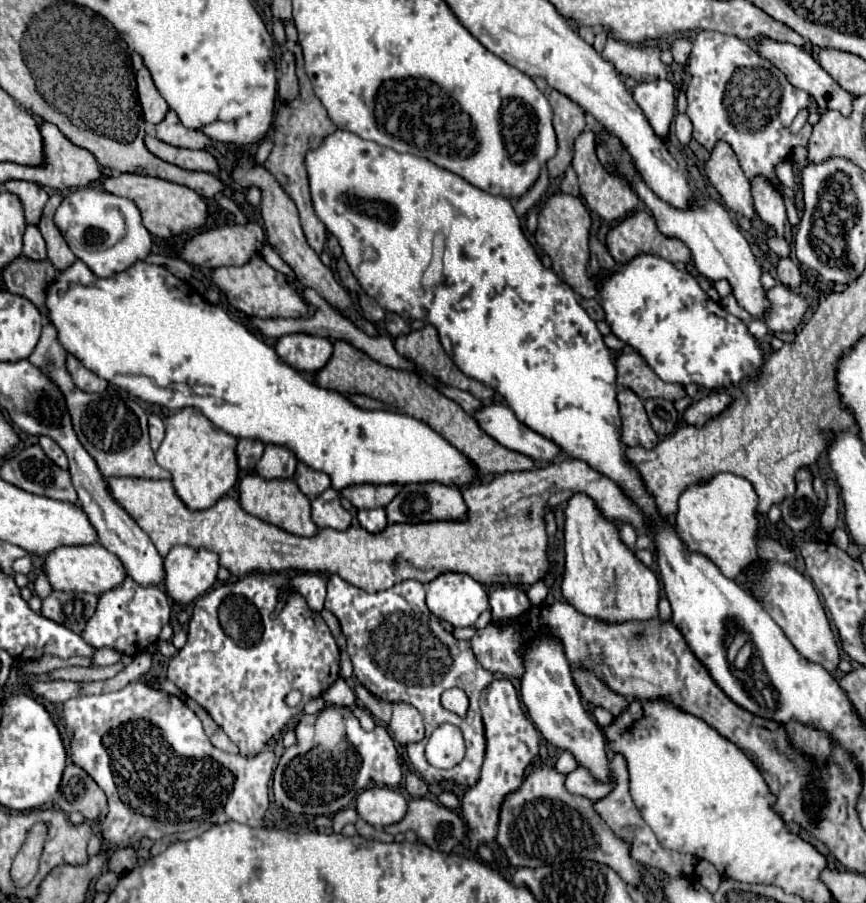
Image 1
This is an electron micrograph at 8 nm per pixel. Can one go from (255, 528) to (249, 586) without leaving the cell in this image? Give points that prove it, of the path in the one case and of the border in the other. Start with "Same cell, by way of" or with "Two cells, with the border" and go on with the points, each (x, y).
Two cells, with the border (236, 578), (247, 576), (247, 574), (253, 572), (288, 572)

